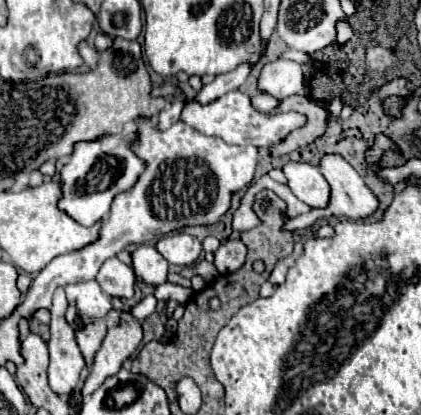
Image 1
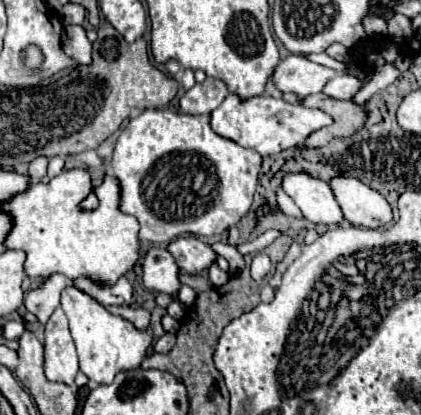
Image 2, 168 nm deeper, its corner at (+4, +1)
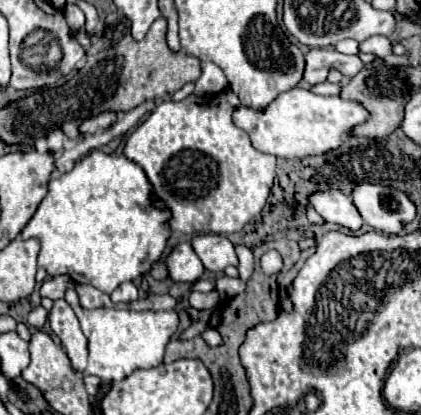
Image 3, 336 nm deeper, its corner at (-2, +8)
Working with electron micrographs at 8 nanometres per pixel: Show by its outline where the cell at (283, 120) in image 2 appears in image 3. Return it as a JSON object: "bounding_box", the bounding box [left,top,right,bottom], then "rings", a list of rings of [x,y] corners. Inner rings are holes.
{"bounding_box":[233,88,369,158],"rings":[[[307,88],[283,92],[263,112],[241,106],[233,114],[233,122],[251,136],[253,146],[277,158],[307,158],[337,150],[349,138],[351,130],[367,120],[369,112],[359,102],[341,96],[319,96]]]}

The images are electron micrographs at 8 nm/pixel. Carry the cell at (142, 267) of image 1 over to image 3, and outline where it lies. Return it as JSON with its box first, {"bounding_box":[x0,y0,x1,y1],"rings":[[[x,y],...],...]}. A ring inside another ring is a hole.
{"bounding_box":[167,242,205,282],"rings":[[[189,242],[173,248],[171,256],[167,258],[167,268],[169,268],[171,280],[175,282],[195,282],[205,272],[203,262],[199,260],[199,256],[195,254]]]}

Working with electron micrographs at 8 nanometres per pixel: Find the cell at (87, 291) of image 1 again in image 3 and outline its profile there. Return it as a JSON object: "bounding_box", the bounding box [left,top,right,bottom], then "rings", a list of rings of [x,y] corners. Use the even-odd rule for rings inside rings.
{"bounding_box":[67,288,179,382],"rings":[[[67,288],[67,304],[77,314],[81,328],[89,340],[89,364],[83,374],[99,376],[105,382],[119,382],[127,378],[137,368],[153,368],[163,362],[165,346],[169,338],[179,328],[179,314],[175,310],[167,312],[135,312],[135,310],[117,310],[117,308],[97,308],[87,310],[79,304],[77,292]]]}

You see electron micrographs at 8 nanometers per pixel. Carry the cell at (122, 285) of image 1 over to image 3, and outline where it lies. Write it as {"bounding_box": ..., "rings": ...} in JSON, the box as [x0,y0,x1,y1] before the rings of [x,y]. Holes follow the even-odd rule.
{"bounding_box":[111,282,137,304],"rings":[[[123,282],[121,286],[117,286],[113,292],[111,292],[111,300],[117,304],[117,302],[133,302],[137,298],[137,288],[133,282]]]}

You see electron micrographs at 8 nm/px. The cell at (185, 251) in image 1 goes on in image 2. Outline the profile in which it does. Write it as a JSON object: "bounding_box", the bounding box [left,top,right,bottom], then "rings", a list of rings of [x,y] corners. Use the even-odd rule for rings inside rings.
{"bounding_box":[167,235,217,273],"rings":[[[191,235],[189,237],[179,237],[179,239],[171,241],[167,245],[167,251],[173,255],[175,263],[185,273],[201,273],[217,257],[207,243],[199,241],[197,237],[191,237]]]}

